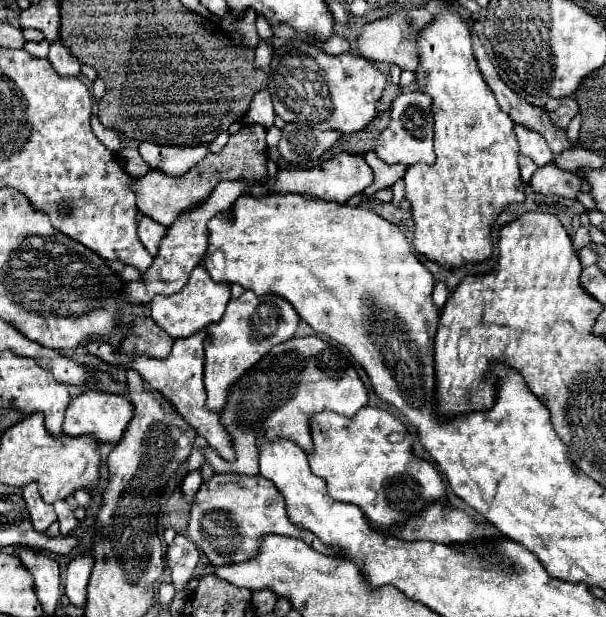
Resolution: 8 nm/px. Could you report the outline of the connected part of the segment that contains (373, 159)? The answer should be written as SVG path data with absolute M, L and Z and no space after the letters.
M366 151L366 153L362 153L362 157L366 159L366 163L368 163L368 165L372 167L372 171L374 171L374 181L372 185L363 191L366 197L371 197L376 191L394 185L398 179L404 177L404 173L406 173L406 169L408 169L406 165L388 165L388 163L384 163L384 161L376 157L374 151Z

